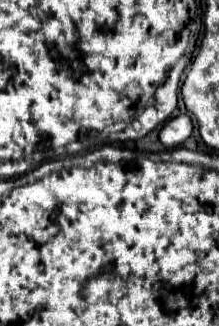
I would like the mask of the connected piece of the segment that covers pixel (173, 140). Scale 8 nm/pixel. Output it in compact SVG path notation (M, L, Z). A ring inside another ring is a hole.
M179 115L179 117L173 117L169 119L163 129L159 131L159 141L167 147L167 149L175 149L179 145L183 145L189 135L193 131L193 125L191 125L191 119L189 115Z

